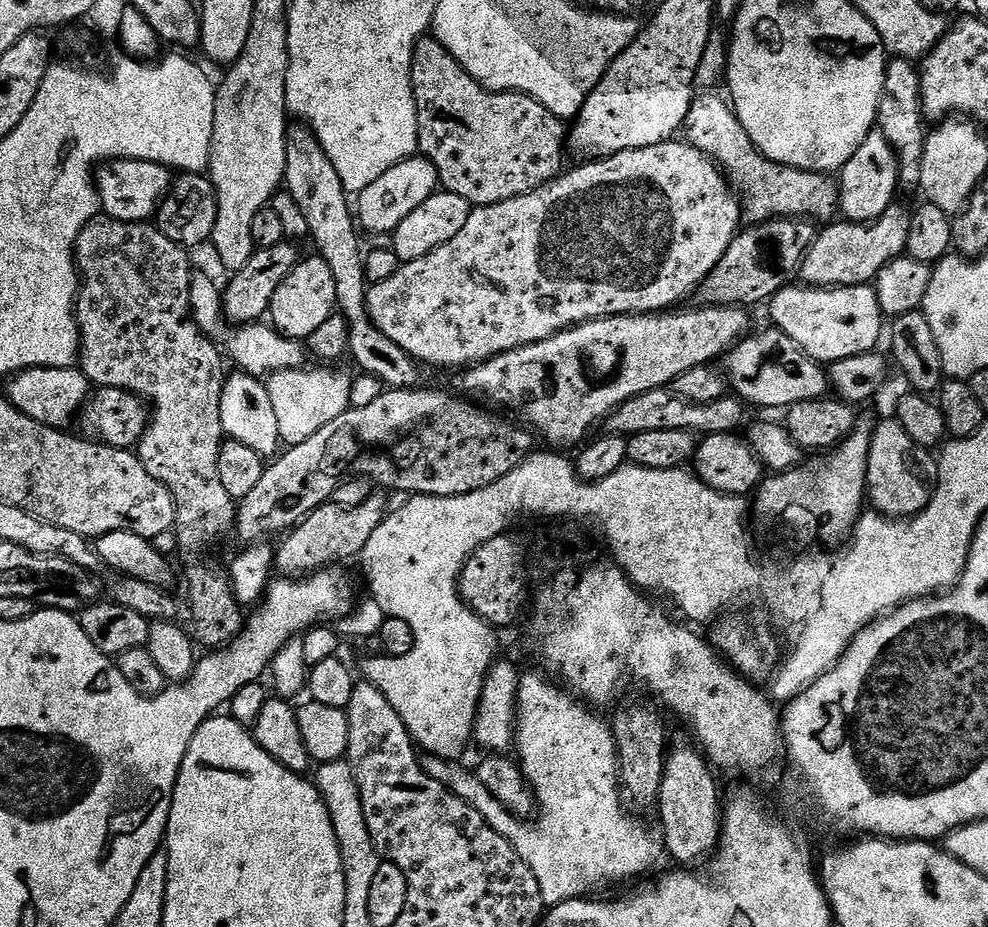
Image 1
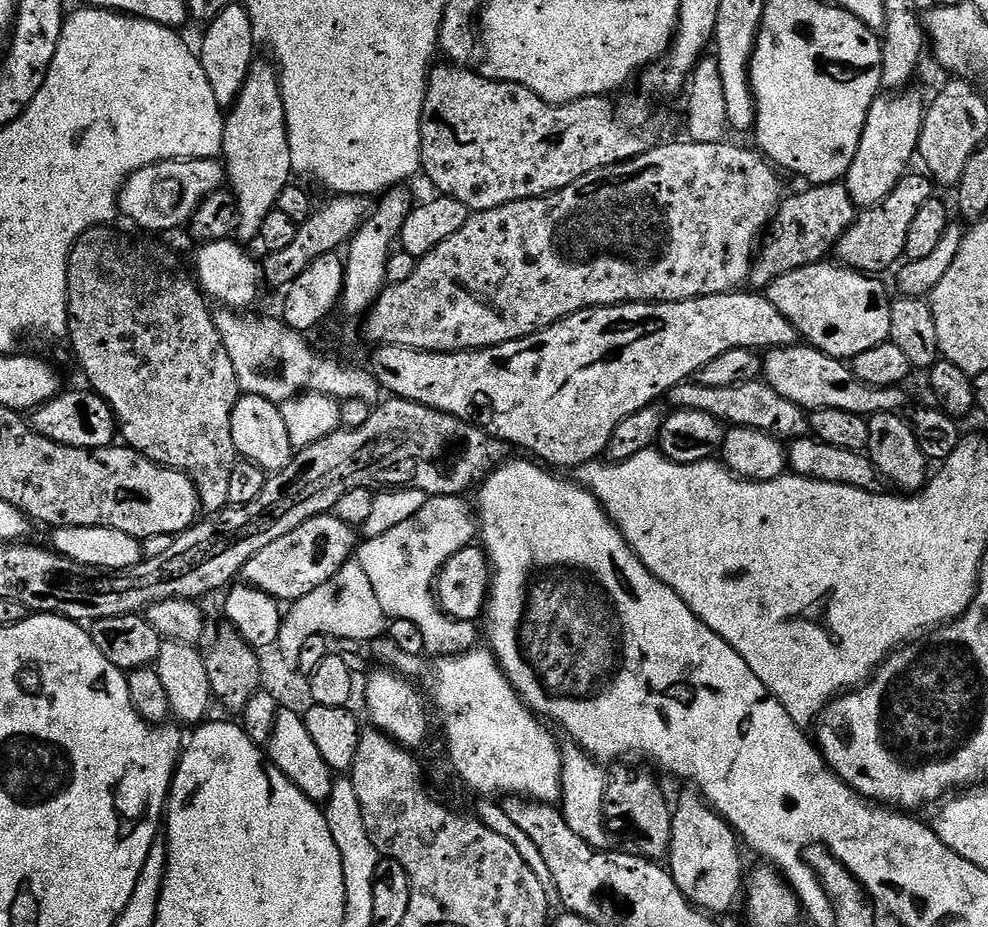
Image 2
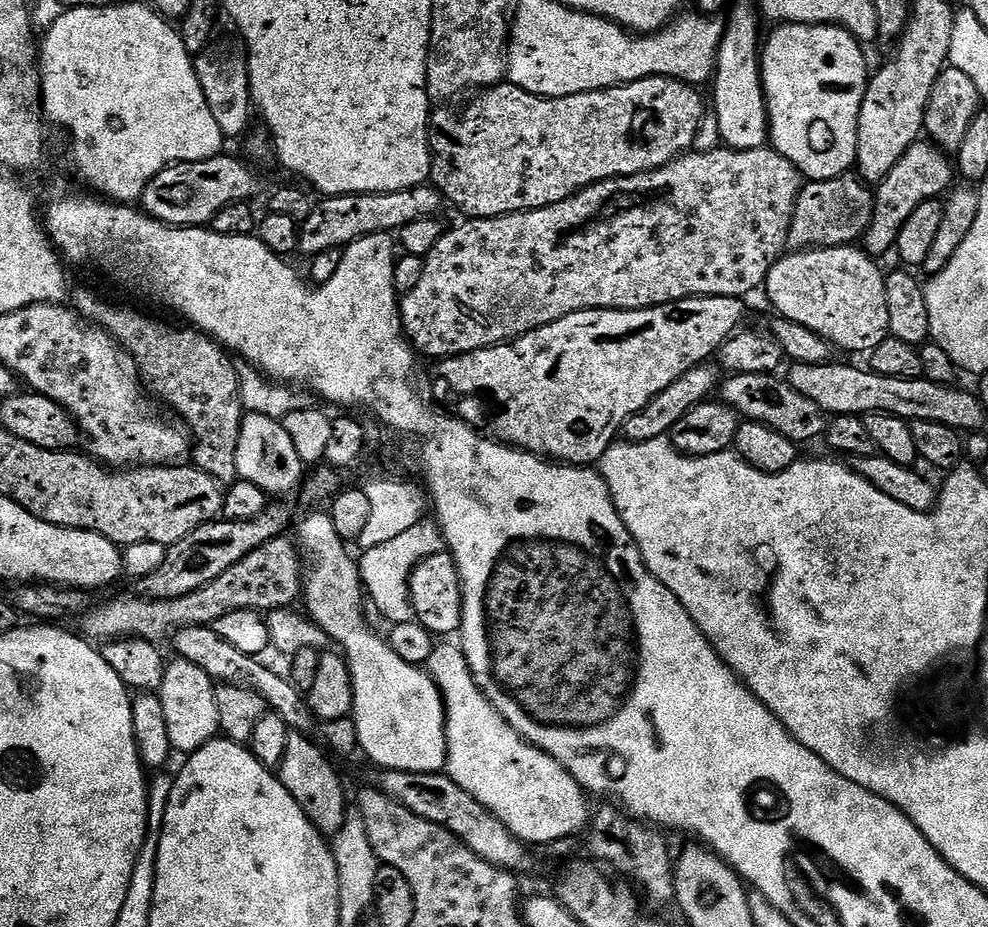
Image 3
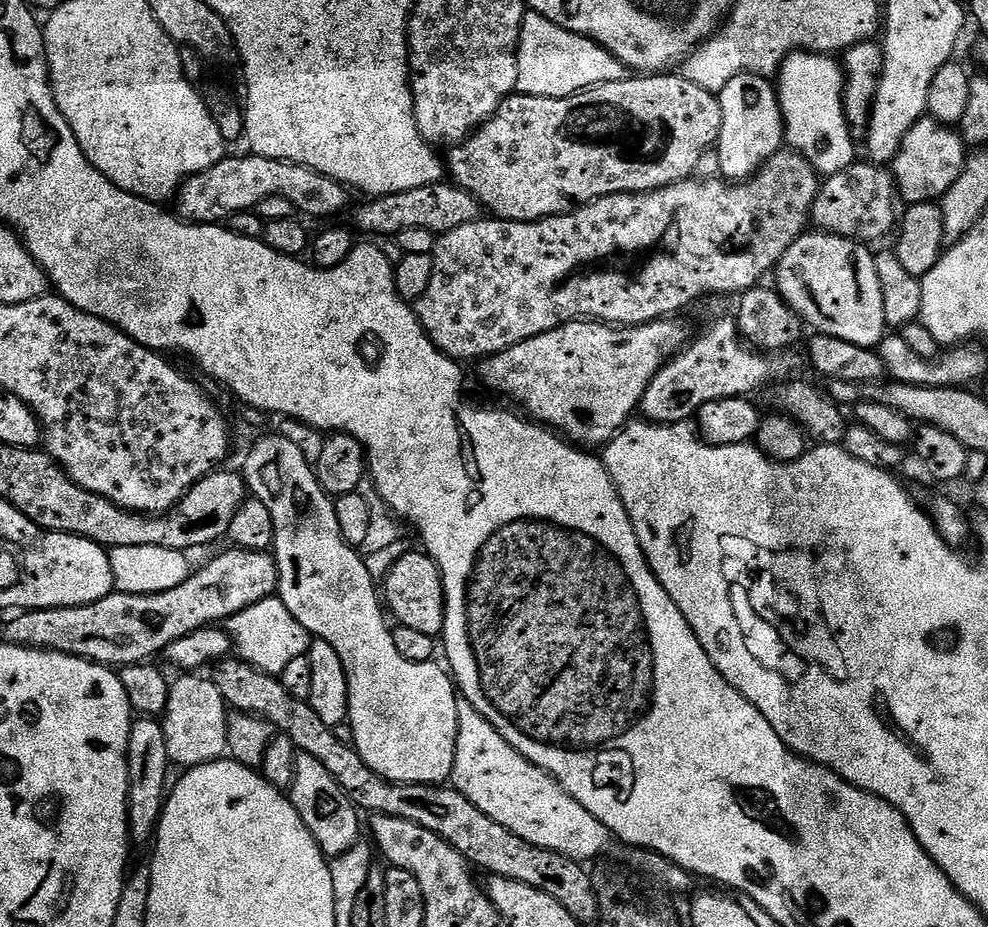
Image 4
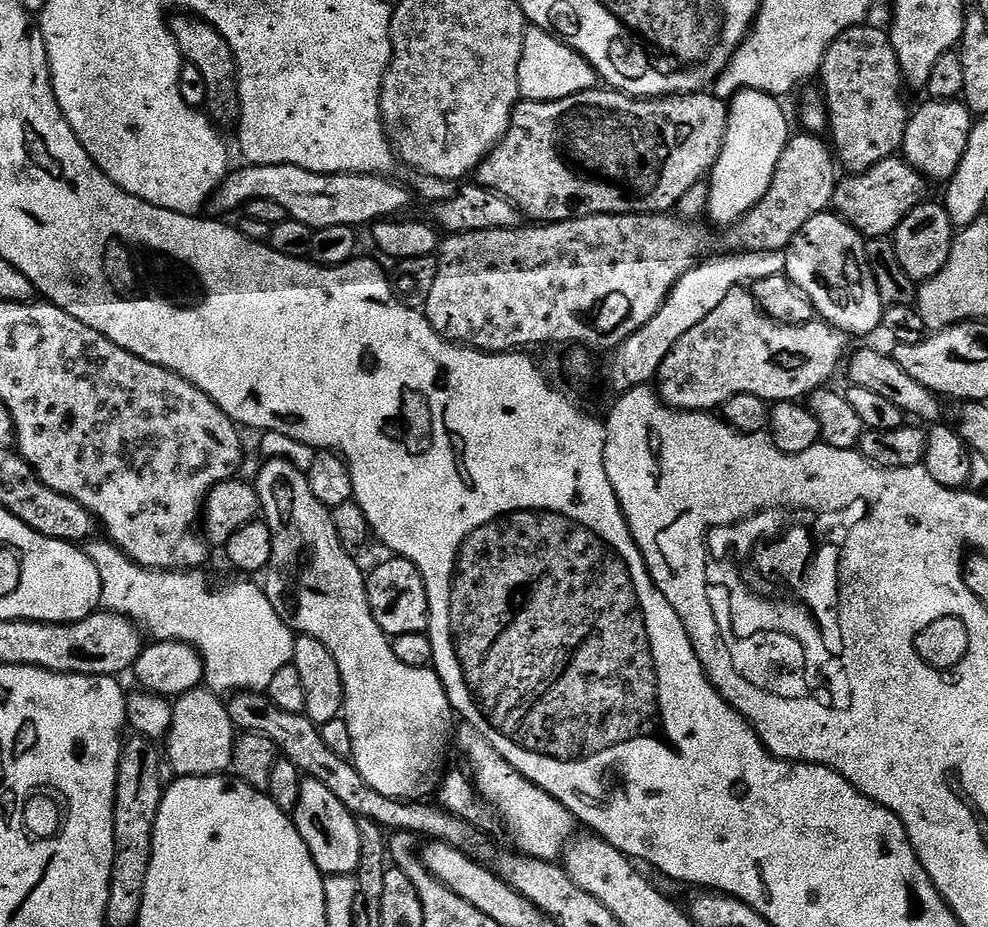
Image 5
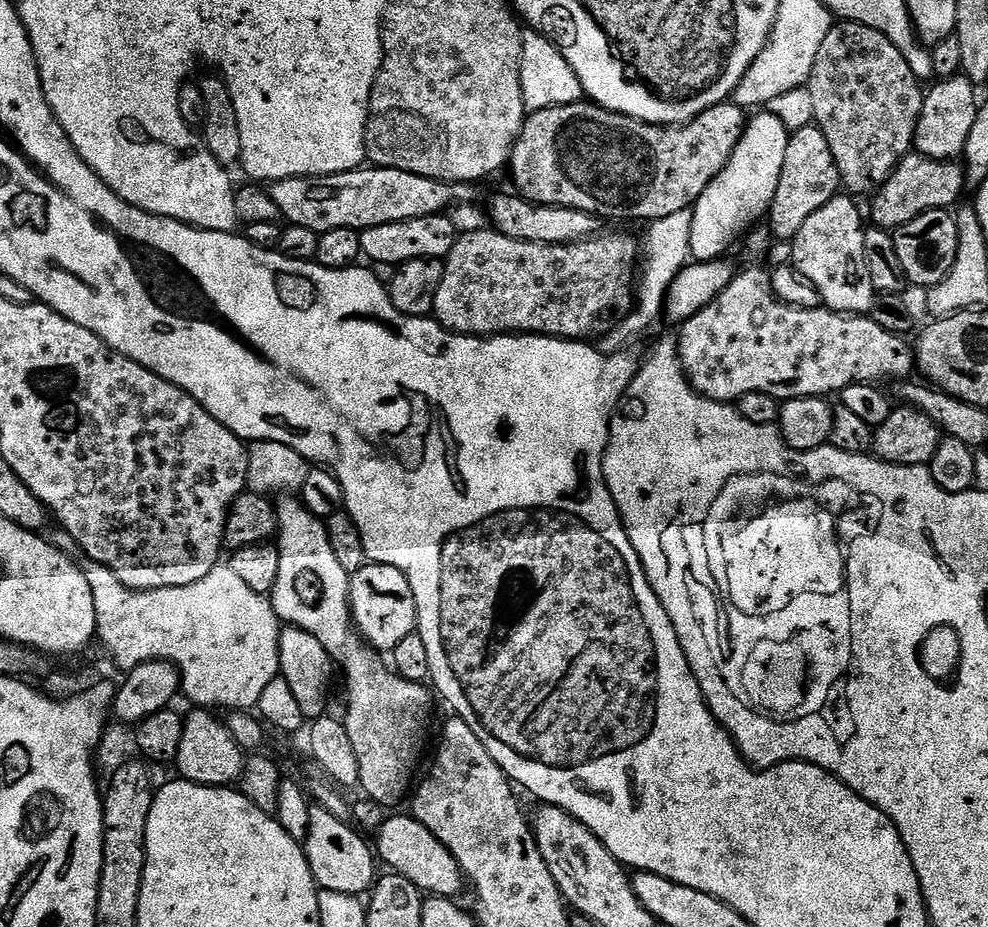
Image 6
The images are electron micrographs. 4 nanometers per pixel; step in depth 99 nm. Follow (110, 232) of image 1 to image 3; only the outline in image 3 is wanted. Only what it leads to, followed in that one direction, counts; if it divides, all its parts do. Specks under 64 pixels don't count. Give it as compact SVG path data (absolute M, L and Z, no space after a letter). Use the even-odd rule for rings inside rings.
M92 292L78 293L74 308L89 324L107 330L132 355L145 389L157 401L160 399L162 403L169 404L181 416L177 417L186 425L194 441L190 456L195 467L210 474L221 486L233 484L238 478L236 474L238 434L242 430L246 411L240 400L238 364L235 364L237 361L229 355L224 345L191 326L175 328L174 325L167 324L164 320L155 320L154 317L147 316L136 308L123 308L120 304L103 304Z

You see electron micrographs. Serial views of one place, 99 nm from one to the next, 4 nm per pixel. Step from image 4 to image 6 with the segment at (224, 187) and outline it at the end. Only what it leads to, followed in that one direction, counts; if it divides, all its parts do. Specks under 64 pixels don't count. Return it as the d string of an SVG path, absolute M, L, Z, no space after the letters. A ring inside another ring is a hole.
M361 166L353 172L329 176L299 176L271 181L268 193L282 210L284 220L294 226L322 233L326 230L354 228L363 230L390 222L438 216L449 211L451 204L468 204L475 198L472 184L448 184L445 180L422 178L406 170Z

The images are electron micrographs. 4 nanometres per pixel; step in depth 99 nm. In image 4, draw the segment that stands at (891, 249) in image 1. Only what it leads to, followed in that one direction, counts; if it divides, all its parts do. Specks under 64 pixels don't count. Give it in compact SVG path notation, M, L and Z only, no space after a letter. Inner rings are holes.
M925 114L921 120L914 122L914 126L910 126L910 130L906 130L906 138L902 138L902 146L890 165L899 199L905 205L938 202L946 190L954 186L958 174L962 174L962 166L969 155L969 149L955 127Z

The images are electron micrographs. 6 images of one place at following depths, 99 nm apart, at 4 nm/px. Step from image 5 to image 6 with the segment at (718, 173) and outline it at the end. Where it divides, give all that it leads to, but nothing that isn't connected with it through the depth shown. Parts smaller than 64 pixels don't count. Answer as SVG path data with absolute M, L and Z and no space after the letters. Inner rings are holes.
M761 110L756 117L749 119L744 125L744 133L734 146L734 154L730 162L702 190L691 209L692 225L690 226L690 256L693 261L719 260L724 251L743 237L757 222L767 217L769 208L774 202L774 194L778 190L778 178L782 174L782 162L786 162L786 146L790 133L774 114Z

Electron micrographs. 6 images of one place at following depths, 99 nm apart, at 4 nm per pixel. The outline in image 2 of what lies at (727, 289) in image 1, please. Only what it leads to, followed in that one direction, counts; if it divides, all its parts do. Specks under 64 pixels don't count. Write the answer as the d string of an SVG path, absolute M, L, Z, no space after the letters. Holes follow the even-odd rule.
M842 182L817 184L805 189L805 192L800 192L789 200L788 197L781 199L779 209L768 224L766 235L752 261L750 284L753 289L767 289L769 284L782 278L782 274L790 274L799 268L827 261L833 255L844 231L856 221L856 203L852 201L848 187Z

